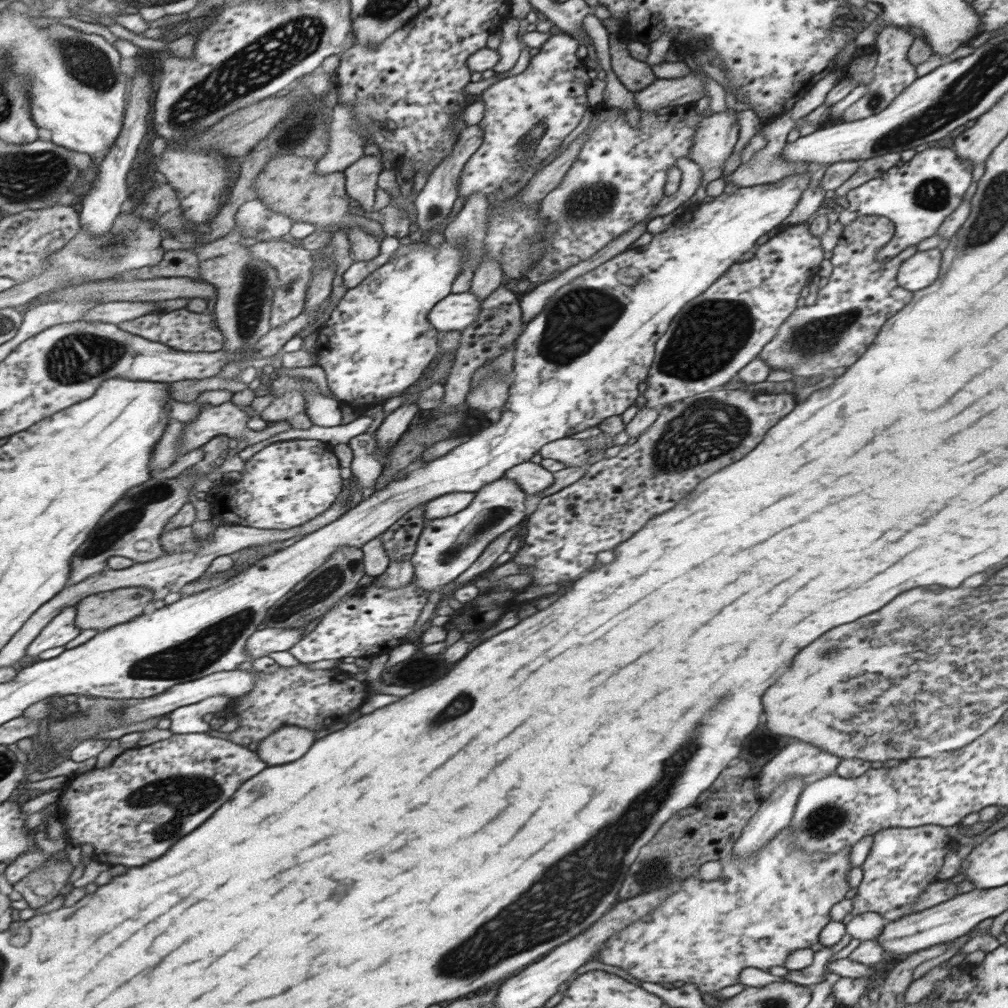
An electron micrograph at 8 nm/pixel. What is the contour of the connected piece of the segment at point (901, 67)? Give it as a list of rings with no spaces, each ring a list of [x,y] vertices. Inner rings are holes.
[[[888,25],[881,28],[877,33],[874,45],[874,49],[878,52],[878,61],[872,71],[872,73],[874,73],[874,79],[866,86],[868,87],[866,94],[864,94],[860,100],[857,100],[854,104],[850,105],[848,109],[844,110],[844,113],[840,115],[840,118],[830,119],[830,121],[826,121],[826,123],[822,124],[808,124],[805,117],[800,118],[800,120],[796,121],[796,124],[800,126],[799,133],[801,136],[808,136],[808,134],[817,129],[834,125],[836,122],[842,123],[844,121],[863,119],[884,110],[884,107],[887,107],[894,101],[894,98],[896,98],[898,93],[902,93],[907,86],[910,86],[910,84],[918,78],[916,67],[907,60],[907,53],[913,40],[914,35],[910,35],[910,31],[906,31],[906,29],[902,29],[902,27]]]

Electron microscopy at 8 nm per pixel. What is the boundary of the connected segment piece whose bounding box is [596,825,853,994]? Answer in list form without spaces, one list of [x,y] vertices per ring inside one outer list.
[[[790,825],[786,828],[778,831],[774,838],[770,839],[766,846],[762,847],[758,853],[754,853],[752,857],[746,857],[746,859],[738,859],[734,853],[731,853],[727,857],[720,860],[722,864],[722,874],[716,878],[716,880],[701,880],[697,875],[689,877],[681,882],[679,890],[673,892],[670,898],[664,900],[652,914],[647,916],[642,916],[638,922],[634,921],[634,924],[626,926],[623,930],[620,930],[615,936],[608,938],[607,943],[604,943],[602,947],[599,948],[597,952],[596,959],[603,965],[618,966],[622,968],[624,972],[628,972],[630,976],[634,976],[641,982],[653,982],[662,984],[662,982],[686,982],[686,984],[698,984],[696,988],[700,990],[701,993],[708,994],[708,992],[719,992],[720,988],[726,988],[726,986],[732,986],[732,984],[738,984],[739,974],[744,970],[744,968],[760,968],[760,970],[765,970],[768,972],[773,966],[784,966],[787,956],[795,952],[797,949],[811,949],[812,945],[819,942],[819,935],[823,928],[831,921],[831,911],[832,908],[845,900],[846,893],[851,889],[849,886],[849,881],[847,880],[847,873],[853,868],[852,863],[850,863],[850,845],[846,845],[846,848],[842,851],[836,853],[822,853],[820,851],[814,851],[808,853],[800,847],[794,845],[794,839],[790,837]]]

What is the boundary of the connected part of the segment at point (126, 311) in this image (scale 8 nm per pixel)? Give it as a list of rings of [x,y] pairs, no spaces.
[[[108,301],[92,307],[80,319],[118,325],[120,322],[156,312],[157,309],[157,301]]]

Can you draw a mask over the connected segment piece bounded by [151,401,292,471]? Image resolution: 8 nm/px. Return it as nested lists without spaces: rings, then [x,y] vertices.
[[[229,401],[224,402],[224,404],[218,404],[218,406],[212,406],[212,404],[206,403],[205,406],[201,408],[197,418],[193,420],[193,422],[189,422],[189,424],[170,420],[170,424],[167,424],[166,433],[164,433],[164,436],[160,439],[161,442],[159,442],[154,449],[154,455],[152,455],[151,460],[151,470],[166,470],[170,468],[170,466],[176,462],[177,456],[183,456],[219,435],[226,435],[232,439],[236,438],[237,441],[244,439],[249,446],[257,442],[265,441],[276,434],[286,432],[292,428],[292,425],[287,421],[277,421],[268,425],[268,427],[261,432],[254,431],[246,426],[249,419],[250,417],[240,410],[239,406]]]

